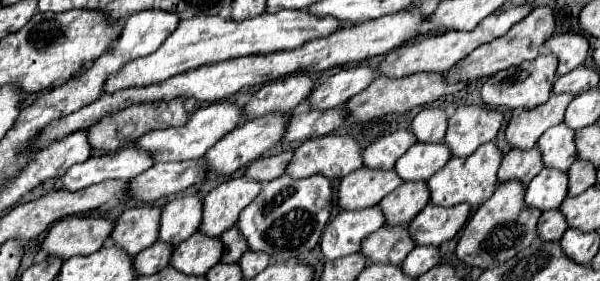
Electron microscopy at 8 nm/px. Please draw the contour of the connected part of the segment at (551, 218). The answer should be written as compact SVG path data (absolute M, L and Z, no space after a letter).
M550 209L544 211L540 221L538 221L538 229L540 229L540 237L546 241L558 241L564 231L568 229L568 223L564 219L564 215L560 213L560 209Z

